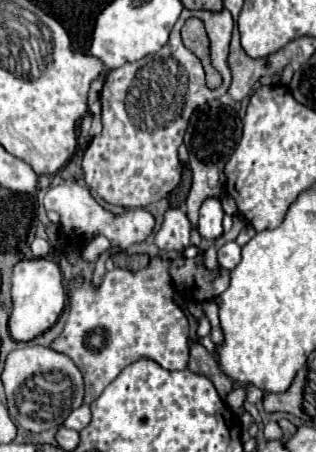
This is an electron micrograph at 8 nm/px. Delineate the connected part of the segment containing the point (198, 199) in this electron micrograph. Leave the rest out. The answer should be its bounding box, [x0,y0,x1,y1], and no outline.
[184,100,242,228]

